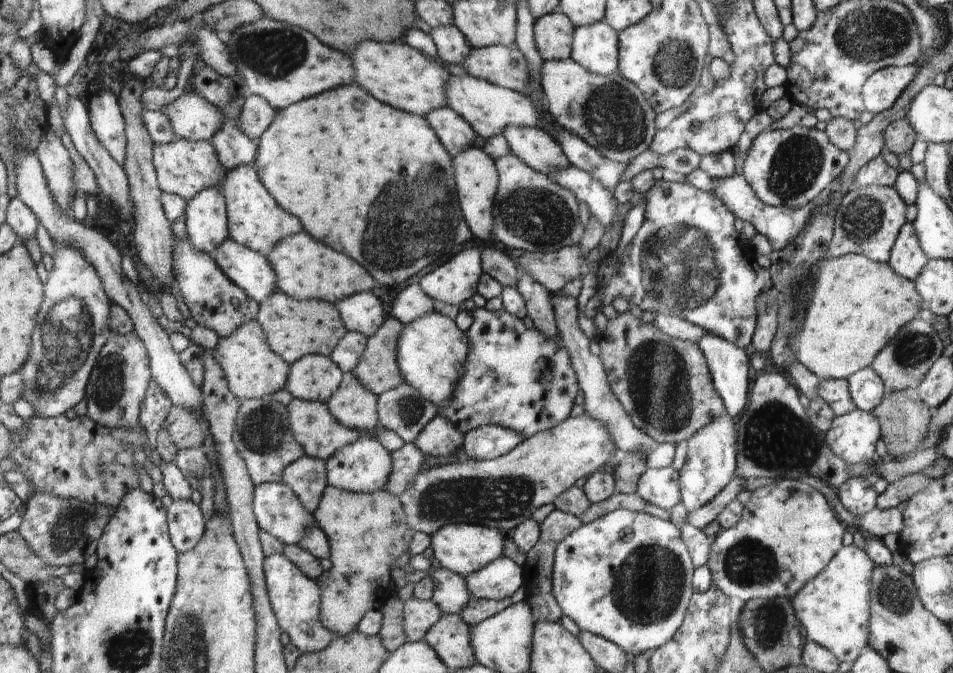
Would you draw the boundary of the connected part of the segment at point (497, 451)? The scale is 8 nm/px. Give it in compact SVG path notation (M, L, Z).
M487 424L464 435L463 448L472 460L495 459L507 455L526 439L515 430Z

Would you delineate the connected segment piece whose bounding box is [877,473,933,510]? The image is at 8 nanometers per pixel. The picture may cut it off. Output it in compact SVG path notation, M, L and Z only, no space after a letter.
M913 473L889 483L886 490L879 494L877 507L886 510L898 506L900 502L908 502L920 490L928 488L933 478L921 473Z

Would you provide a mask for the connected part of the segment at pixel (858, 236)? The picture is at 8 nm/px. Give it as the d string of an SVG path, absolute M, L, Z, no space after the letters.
M867 186L846 193L834 214L833 235L829 256L840 258L848 253L867 256L873 261L888 263L891 248L906 218L906 202L895 188Z

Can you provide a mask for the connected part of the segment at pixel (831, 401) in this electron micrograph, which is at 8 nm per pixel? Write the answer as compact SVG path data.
M819 379L817 396L828 403L835 416L856 410L847 379Z

